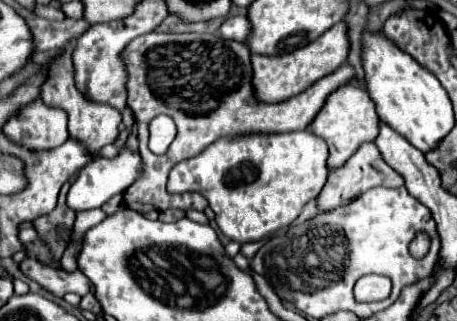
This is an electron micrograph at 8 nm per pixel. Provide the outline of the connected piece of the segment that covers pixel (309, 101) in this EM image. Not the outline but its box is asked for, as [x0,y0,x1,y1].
[122,33,356,211]

